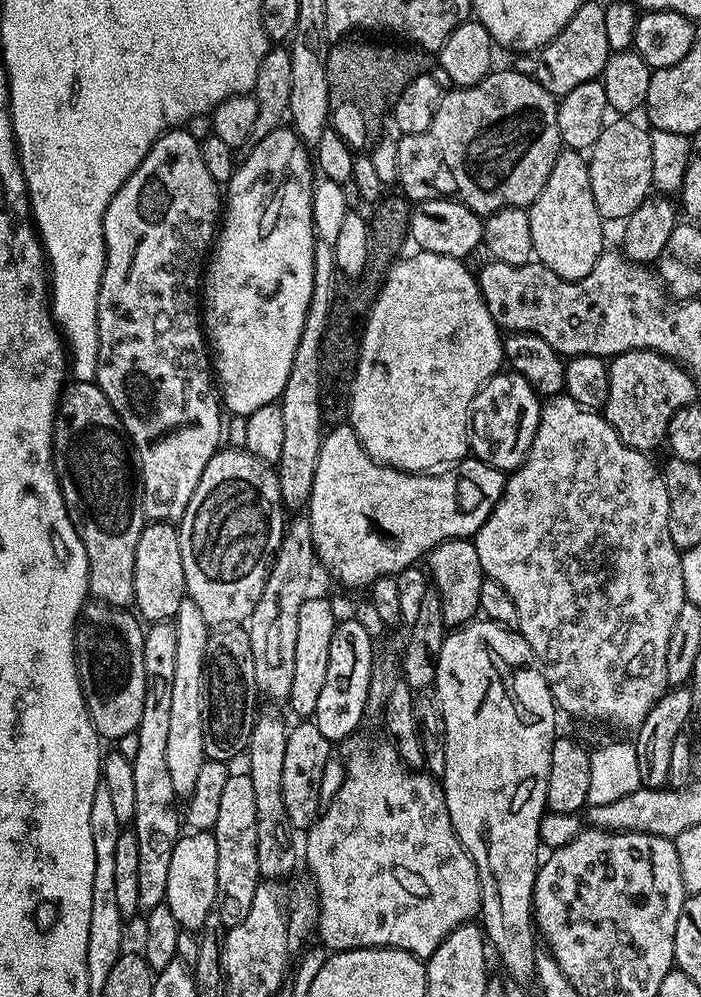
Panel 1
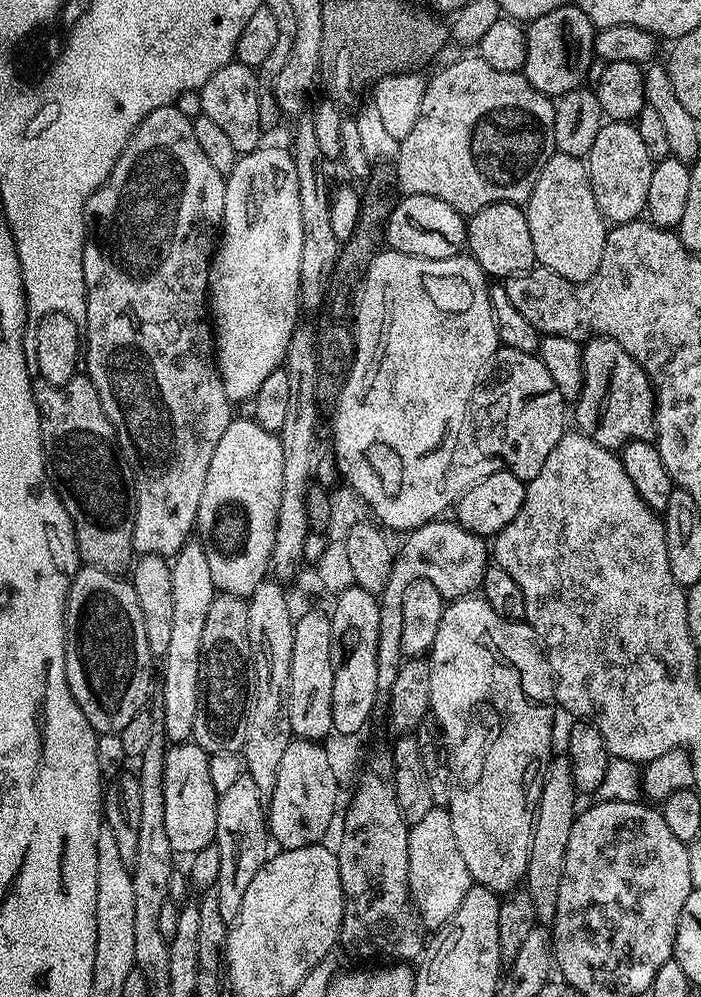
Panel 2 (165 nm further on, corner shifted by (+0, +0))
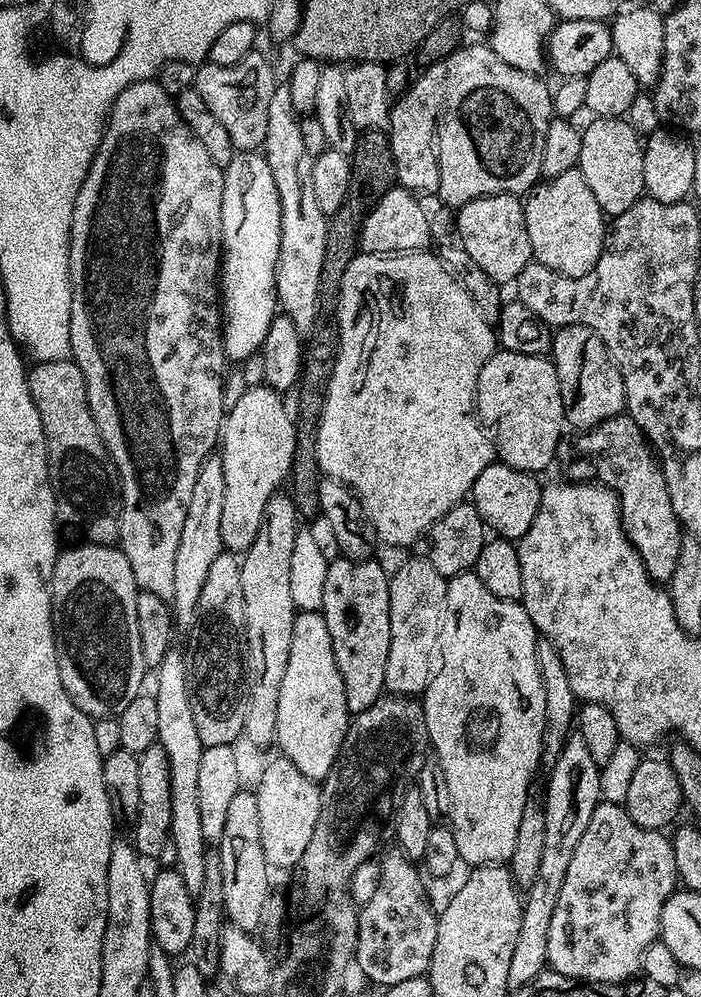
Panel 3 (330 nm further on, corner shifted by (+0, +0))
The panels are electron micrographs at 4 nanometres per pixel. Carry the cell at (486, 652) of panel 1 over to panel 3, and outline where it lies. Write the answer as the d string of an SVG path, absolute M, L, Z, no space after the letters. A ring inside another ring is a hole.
M469 570L451 577L446 586L446 602L444 603L444 621L440 624L440 643L438 645L438 664L439 667L435 669L434 675L428 681L428 688L422 694L422 703L424 705L424 717L426 718L426 730L428 731L428 743L431 751L440 760L442 771L446 776L447 789L450 790L450 806L452 807L452 814L450 819L450 827L454 834L454 842L458 842L458 854L463 863L468 863L468 866L483 866L485 864L503 865L514 854L514 841L518 835L518 821L522 818L522 810L526 806L526 802L530 798L528 792L532 788L532 775L535 774L536 768L541 767L540 753L544 751L544 715L546 714L546 690L542 690L542 674L538 674L538 658L536 657L536 642L538 633L534 622L530 622L530 614L526 614L523 603L519 600L507 600L506 598L498 598L494 594L490 594L490 590L486 590L486 586L482 586L482 578L478 578L475 571Z

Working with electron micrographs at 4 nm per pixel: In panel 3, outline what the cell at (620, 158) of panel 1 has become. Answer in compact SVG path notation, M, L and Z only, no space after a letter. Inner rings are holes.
M601 116L589 121L588 129L585 127L580 134L582 154L578 167L582 178L586 178L586 186L590 186L605 217L615 218L630 210L630 206L634 206L634 202L638 202L645 195L642 137L624 118Z

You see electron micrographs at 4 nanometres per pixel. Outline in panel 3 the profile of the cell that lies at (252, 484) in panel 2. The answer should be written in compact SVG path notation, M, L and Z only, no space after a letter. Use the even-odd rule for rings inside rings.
M265 383L245 387L243 391L233 404L231 401L218 441L222 478L226 480L222 497L222 542L227 551L237 554L244 553L250 542L254 542L266 502L281 491L280 483L289 479L296 445L294 416L289 405L288 408L284 405L285 397Z

